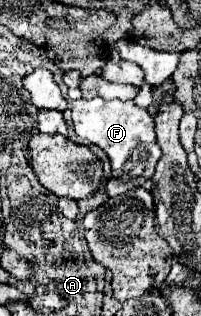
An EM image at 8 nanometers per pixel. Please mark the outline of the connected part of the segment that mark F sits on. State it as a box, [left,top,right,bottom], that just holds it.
[72,99,162,195]

